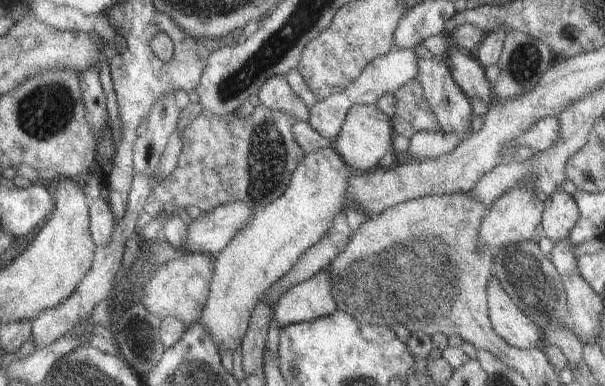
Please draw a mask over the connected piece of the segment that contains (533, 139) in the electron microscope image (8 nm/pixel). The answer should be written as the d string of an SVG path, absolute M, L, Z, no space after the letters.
M545 116L537 124L533 124L527 132L511 140L509 144L503 142L503 152L501 152L501 163L513 158L516 150L521 147L535 148L537 151L543 151L549 148L555 140L559 138L559 122L557 117Z

